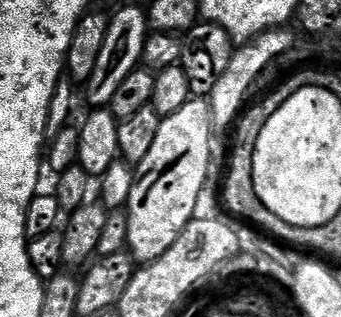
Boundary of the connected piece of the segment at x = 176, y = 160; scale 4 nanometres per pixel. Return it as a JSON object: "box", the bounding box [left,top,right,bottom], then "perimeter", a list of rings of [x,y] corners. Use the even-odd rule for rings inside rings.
{"box":[124,99,215,263],"perimeter":[[[191,99],[184,103],[184,107],[180,107],[180,111],[162,119],[160,131],[152,142],[148,155],[144,155],[144,159],[136,167],[132,195],[124,210],[128,219],[126,249],[135,262],[149,263],[160,259],[160,255],[164,255],[164,251],[168,251],[168,247],[176,243],[184,227],[188,227],[188,223],[194,220],[199,212],[198,200],[201,199],[202,192],[206,189],[206,180],[210,177],[210,140],[215,140],[215,137],[209,100]]]}

